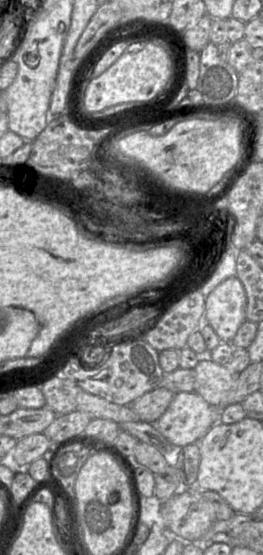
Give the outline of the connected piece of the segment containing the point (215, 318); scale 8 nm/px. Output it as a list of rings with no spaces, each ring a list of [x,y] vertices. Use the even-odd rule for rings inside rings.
[[[237,276],[217,285],[205,298],[204,322],[208,323],[221,342],[231,343],[246,320],[247,297]]]

